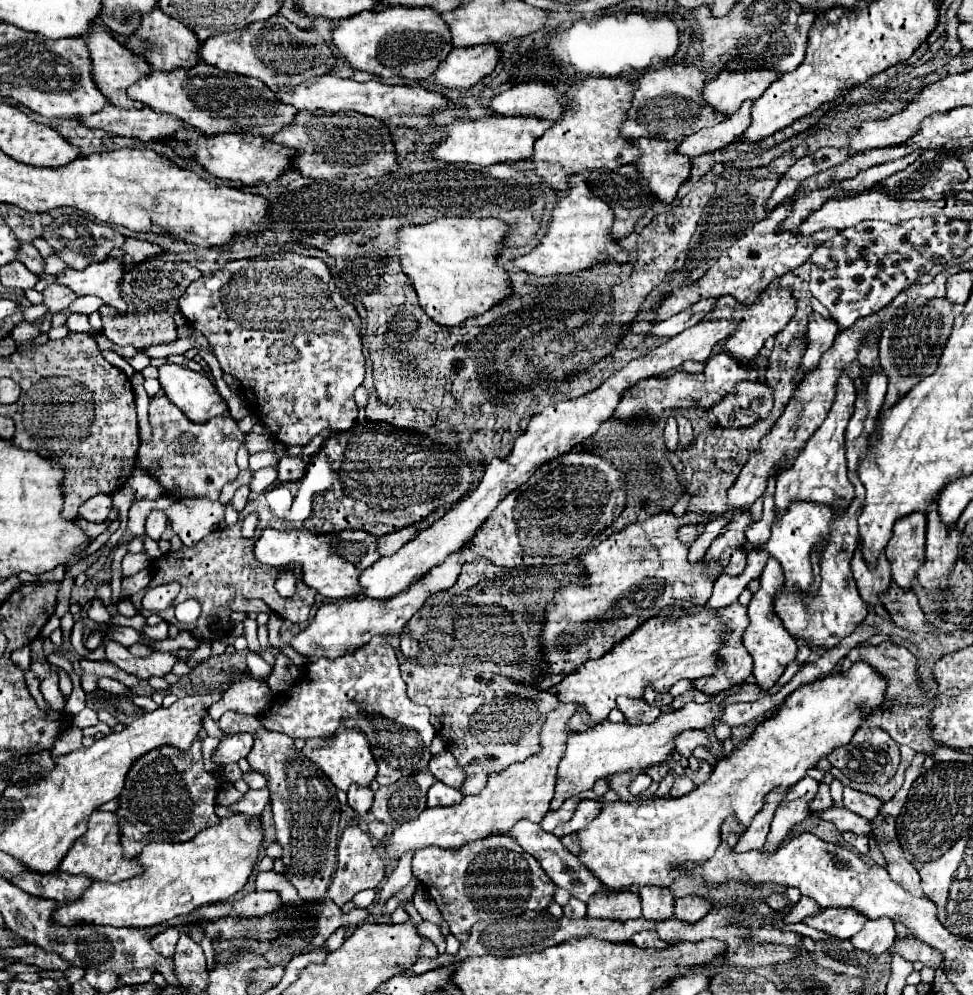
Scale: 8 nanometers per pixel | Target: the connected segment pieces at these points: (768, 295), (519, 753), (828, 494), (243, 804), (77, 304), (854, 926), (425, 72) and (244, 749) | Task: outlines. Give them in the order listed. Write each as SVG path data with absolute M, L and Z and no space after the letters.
M771 284L767 290L763 290L763 294L759 294L759 298L751 306L739 306L739 302L735 302L733 298L727 298L727 296L719 298L715 302L715 306L705 314L705 320L729 320L729 322L737 324L735 332L731 336L727 336L725 340L721 340L721 346L737 362L745 364L745 362L751 362L751 358L755 358L759 354L759 350L763 348L763 344L769 336L775 336L777 332L781 332L785 328L785 324L791 320L793 314L795 314L795 298L791 296L791 292Z
M415 662L401 664L401 676L407 684L407 694L415 704L425 704L431 710L431 724L443 736L447 750L455 754L467 770L467 786L463 794L477 794L489 774L503 772L515 762L539 754L539 730L547 714L559 708L555 692L537 690L531 684L515 682L495 672L479 672L459 666L419 666Z
M841 374L837 380L837 394L835 394L835 400L827 418L807 440L805 448L799 450L791 466L781 468L781 472L777 474L777 490L775 490L777 510L787 510L787 502L791 498L823 502L827 506L833 506L835 510L843 510L855 498L855 488L847 478L847 458L845 458L845 430L851 418L855 392L857 390L855 390L853 380L847 374Z
M267 788L249 790L243 794L243 798L237 804L229 806L229 810L235 814L241 812L241 814L249 814L249 816L259 816L269 802L271 802L271 794Z
M81 296L81 298L75 298L69 308L65 312L75 312L75 314L91 314L95 312L99 306L103 304L101 298L95 298L95 296Z
M821 910L815 916L803 918L803 924L835 938L851 938L863 928L865 922L867 918L855 914L855 910Z
M397 6L395 10L365 10L357 16L339 20L331 34L341 58L353 70L371 72L381 78L403 76L407 80L425 80L433 74L437 62L451 52L451 34L447 34L447 26L443 26L443 20L435 14L435 10L407 10L405 6Z
M239 732L239 734L229 734L225 736L215 754L213 760L217 764L231 764L231 762L239 762L241 758L247 758L247 754L251 752L253 746L253 736L247 732Z

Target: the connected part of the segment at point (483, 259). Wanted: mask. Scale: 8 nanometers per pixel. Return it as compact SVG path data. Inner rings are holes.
M437 218L429 224L399 228L395 250L401 268L429 318L443 326L455 326L487 312L511 294L507 272L495 264L495 254L505 232L507 226L495 218Z

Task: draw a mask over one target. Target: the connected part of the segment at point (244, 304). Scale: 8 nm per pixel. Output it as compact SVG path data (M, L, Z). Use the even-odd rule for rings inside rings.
M277 252L277 254L269 254L269 256L243 258L243 260L227 262L227 266L223 266L221 270L217 270L209 276L201 276L199 280L191 282L185 296L179 300L179 310L185 316L187 324L207 338L207 342L209 342L213 354L217 356L223 372L231 374L233 378L239 380L241 396L255 408L253 410L255 416L269 428L269 432L273 434L275 440L279 440L287 446L309 444L325 428L349 430L355 424L357 406L355 406L355 400L353 400L353 392L355 392L357 386L361 386L363 376L365 376L365 356L363 356L363 350L361 350L361 336L359 336L361 322L359 322L359 316L357 316L355 308L339 294L337 286L333 284L333 278L329 274L329 268L323 264L323 260L301 256L301 254L295 254L295 252Z

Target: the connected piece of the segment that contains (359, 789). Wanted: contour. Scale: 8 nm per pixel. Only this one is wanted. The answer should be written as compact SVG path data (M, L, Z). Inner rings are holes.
M351 784L349 790L347 790L347 804L359 814L367 814L371 804L373 804L373 792L371 788L365 788L365 786L359 786L359 784Z

